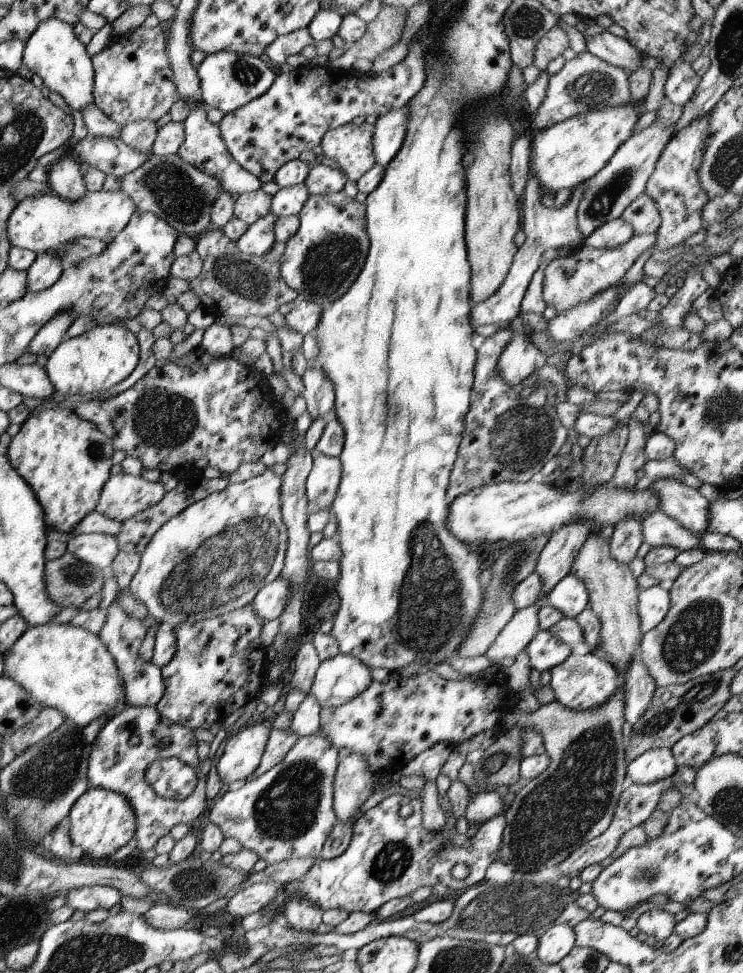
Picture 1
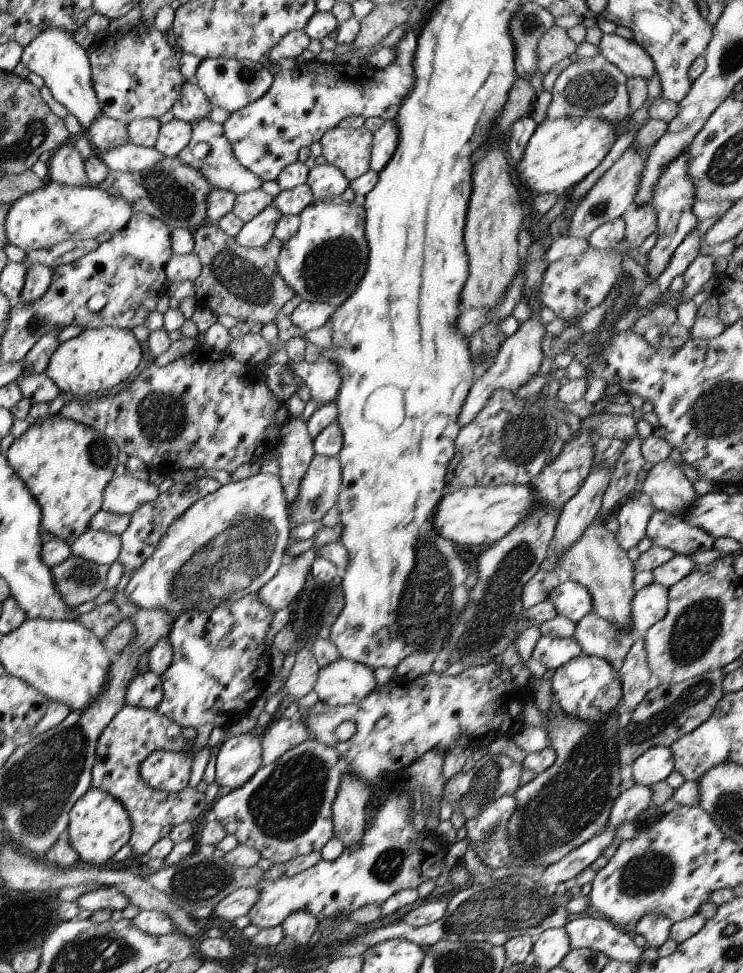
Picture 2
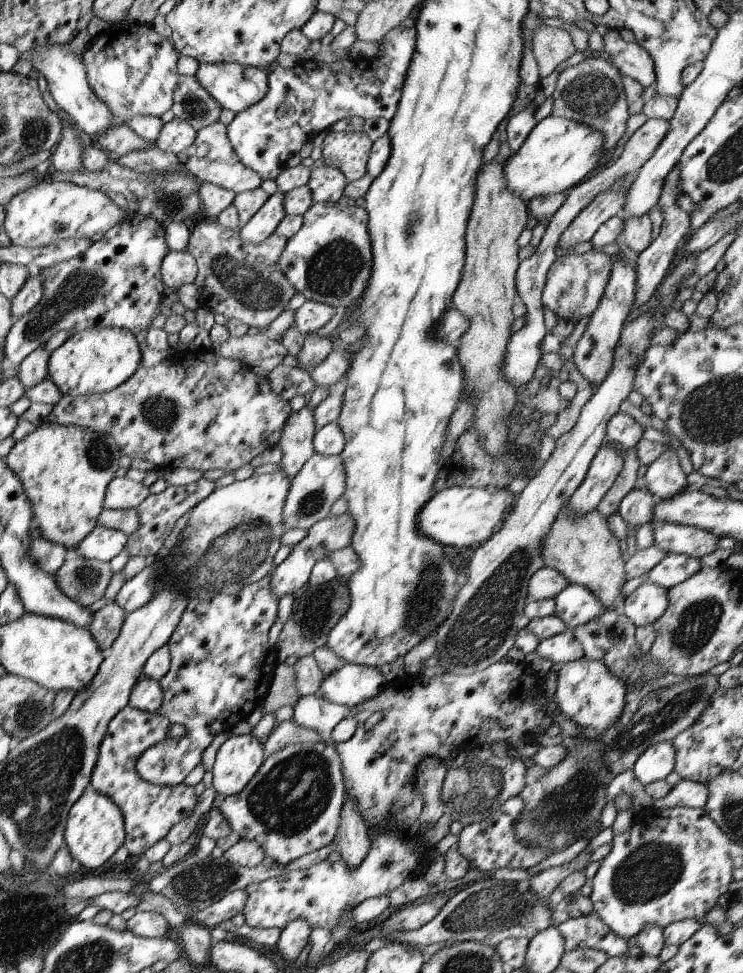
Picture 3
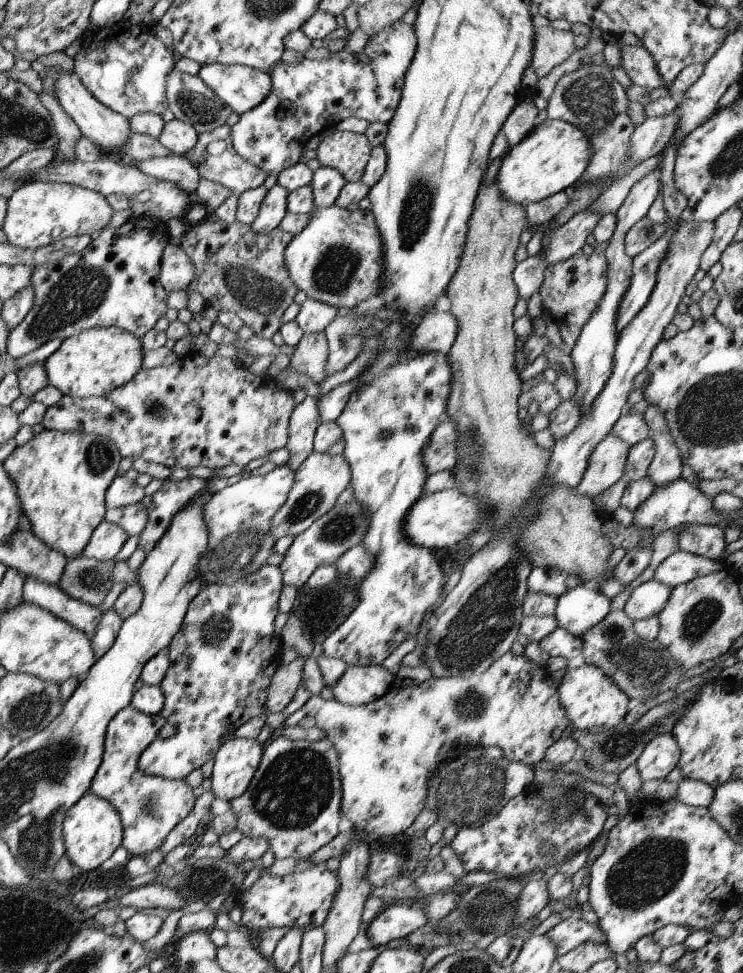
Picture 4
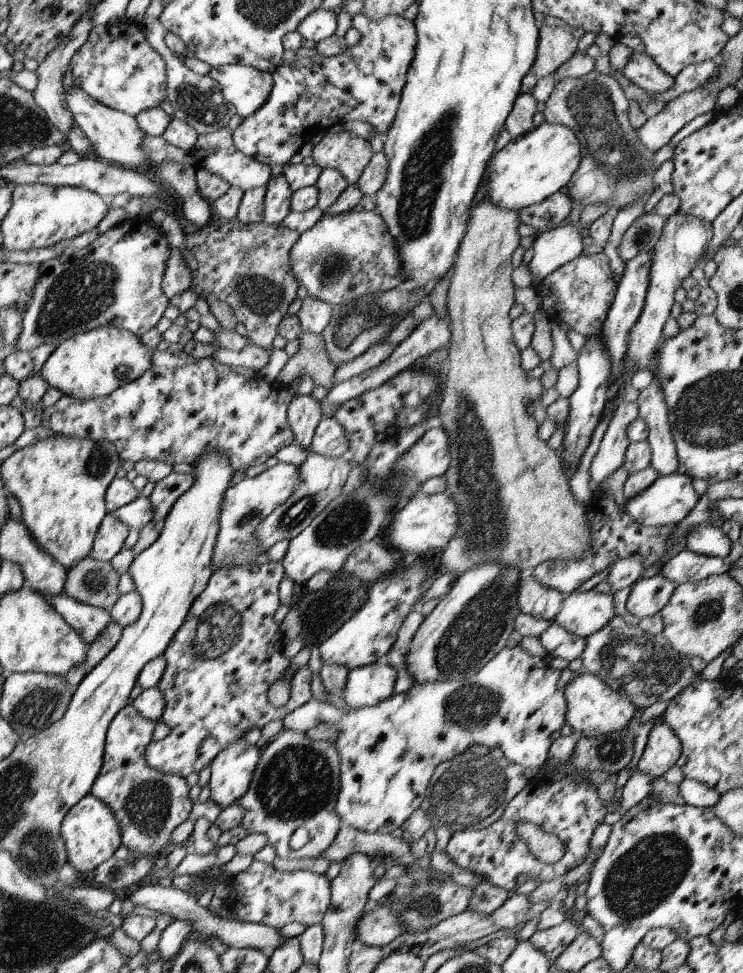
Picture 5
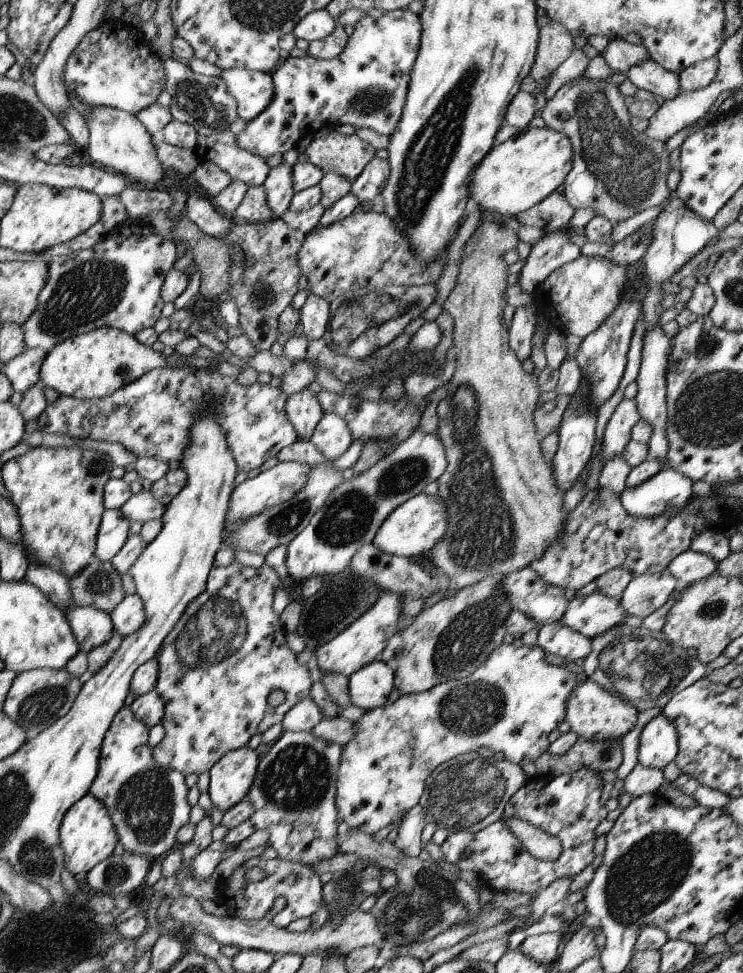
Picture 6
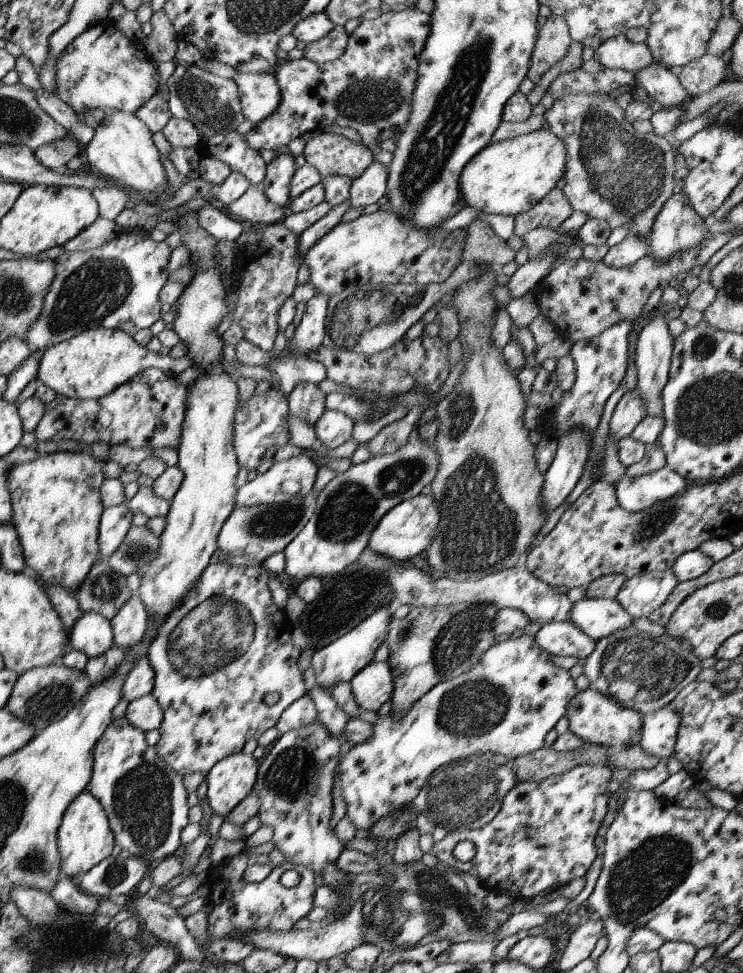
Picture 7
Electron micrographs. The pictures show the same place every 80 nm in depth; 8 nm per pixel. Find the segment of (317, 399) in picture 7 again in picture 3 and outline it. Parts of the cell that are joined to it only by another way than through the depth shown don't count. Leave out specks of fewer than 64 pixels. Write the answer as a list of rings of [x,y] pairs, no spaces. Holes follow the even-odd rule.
[[[315,387],[311,388],[304,396],[304,404],[301,410],[291,412],[290,416],[281,430],[281,436],[277,442],[277,448],[281,450],[280,469],[291,482],[295,474],[301,469],[301,466],[314,454],[312,448],[312,439],[315,430],[313,430],[313,412],[309,406],[309,398]]]

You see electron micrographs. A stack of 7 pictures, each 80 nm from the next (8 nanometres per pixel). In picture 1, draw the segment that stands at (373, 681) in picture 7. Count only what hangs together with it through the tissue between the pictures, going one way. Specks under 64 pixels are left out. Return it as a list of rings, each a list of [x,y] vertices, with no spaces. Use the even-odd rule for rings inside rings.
[[[338,652],[333,658],[318,664],[310,693],[321,708],[338,707],[369,686],[372,681],[370,671],[360,660]]]

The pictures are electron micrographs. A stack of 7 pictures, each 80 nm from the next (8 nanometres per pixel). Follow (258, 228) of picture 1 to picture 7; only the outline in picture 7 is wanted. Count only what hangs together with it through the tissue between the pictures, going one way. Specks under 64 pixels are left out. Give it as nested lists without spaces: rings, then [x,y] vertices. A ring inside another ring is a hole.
[[[279,154],[266,165],[266,174],[263,182],[264,194],[269,202],[287,209],[289,202],[289,186],[295,173],[294,157],[289,154]]]

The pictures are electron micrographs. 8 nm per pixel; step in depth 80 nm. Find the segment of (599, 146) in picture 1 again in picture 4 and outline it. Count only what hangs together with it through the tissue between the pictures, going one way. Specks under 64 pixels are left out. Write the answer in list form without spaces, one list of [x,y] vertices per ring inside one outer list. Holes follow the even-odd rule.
[[[546,118],[538,126],[534,126],[519,144],[510,147],[497,168],[497,191],[503,200],[515,202],[525,207],[531,202],[544,200],[560,191],[573,188],[577,178],[581,178],[583,170],[591,158],[591,144],[585,134],[563,120]]]

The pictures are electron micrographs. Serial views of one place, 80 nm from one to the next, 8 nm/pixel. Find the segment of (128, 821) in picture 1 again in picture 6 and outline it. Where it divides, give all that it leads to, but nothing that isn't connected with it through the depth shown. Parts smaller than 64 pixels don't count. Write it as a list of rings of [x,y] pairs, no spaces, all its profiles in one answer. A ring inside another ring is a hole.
[[[85,794],[80,800],[73,804],[61,820],[59,826],[59,843],[61,851],[65,856],[64,868],[71,874],[87,874],[93,866],[105,860],[115,848],[118,842],[117,834],[113,829],[113,822],[100,801],[92,795]]]

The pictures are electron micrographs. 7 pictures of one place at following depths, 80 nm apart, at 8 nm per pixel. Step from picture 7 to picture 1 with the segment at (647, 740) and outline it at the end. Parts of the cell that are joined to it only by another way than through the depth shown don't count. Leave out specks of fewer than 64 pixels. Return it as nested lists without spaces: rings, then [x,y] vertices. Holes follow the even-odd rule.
[[[649,749],[636,756],[627,766],[626,773],[633,783],[646,785],[666,779],[675,773],[676,764],[670,749]]]

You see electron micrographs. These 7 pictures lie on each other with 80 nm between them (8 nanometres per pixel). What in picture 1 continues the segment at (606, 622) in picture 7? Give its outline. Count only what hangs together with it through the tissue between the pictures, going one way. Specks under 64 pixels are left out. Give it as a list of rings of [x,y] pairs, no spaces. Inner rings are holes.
[[[570,572],[563,577],[553,588],[546,594],[545,603],[557,609],[563,617],[574,619],[588,604],[588,592],[585,585],[575,575]]]

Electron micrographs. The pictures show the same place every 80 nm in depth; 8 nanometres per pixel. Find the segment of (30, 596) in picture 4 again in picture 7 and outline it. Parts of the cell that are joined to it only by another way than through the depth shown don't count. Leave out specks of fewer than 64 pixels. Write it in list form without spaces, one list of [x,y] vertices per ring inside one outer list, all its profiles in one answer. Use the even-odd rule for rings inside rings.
[[[95,612],[82,613],[73,622],[68,640],[68,647],[85,654],[87,659],[105,654],[114,644],[110,621]]]

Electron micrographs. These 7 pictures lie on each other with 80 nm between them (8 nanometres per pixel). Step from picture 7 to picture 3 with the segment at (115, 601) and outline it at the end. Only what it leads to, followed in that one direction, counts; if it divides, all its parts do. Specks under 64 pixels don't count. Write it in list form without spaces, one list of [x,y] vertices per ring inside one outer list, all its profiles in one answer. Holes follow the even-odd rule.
[[[67,558],[55,570],[54,582],[58,590],[77,604],[88,607],[105,594],[112,576],[108,562],[81,558]]]

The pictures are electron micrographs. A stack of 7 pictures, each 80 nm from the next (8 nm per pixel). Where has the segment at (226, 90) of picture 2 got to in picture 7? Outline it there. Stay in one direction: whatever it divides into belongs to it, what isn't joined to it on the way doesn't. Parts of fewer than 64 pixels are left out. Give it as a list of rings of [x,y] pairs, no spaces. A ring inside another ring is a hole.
[[[237,71],[231,80],[235,82],[244,119],[257,124],[273,114],[279,104],[279,88],[272,74]]]

